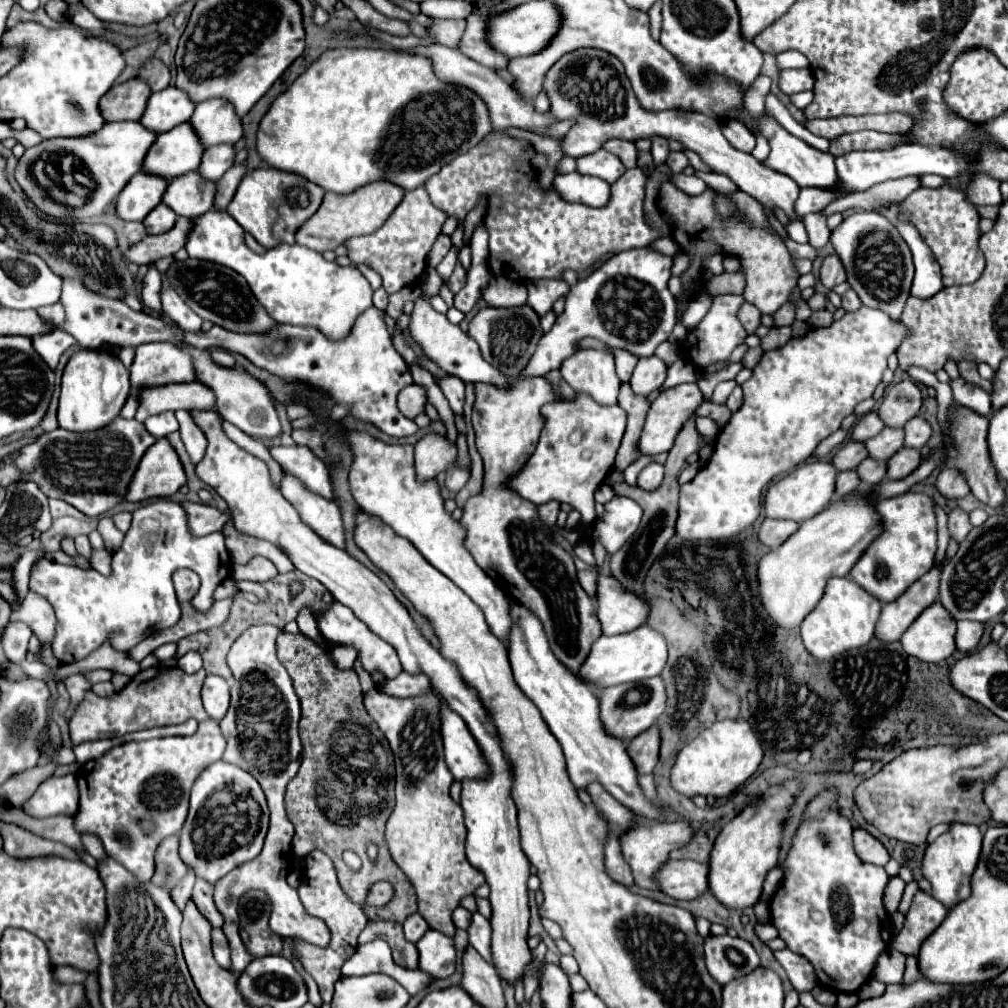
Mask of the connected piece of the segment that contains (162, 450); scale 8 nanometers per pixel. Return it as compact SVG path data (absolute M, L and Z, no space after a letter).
M163 438L157 440L141 458L137 472L133 474L127 486L125 500L141 502L147 498L173 496L185 482L185 470L177 454L171 448L171 444Z

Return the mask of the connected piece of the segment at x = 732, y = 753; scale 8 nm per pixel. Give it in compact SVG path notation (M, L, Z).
M721 720L713 724L709 730L703 730L695 740L691 740L679 754L671 768L671 788L687 798L695 796L713 796L713 798L725 798L733 790L737 790L761 764L763 748L759 744L759 738L753 734L747 720Z

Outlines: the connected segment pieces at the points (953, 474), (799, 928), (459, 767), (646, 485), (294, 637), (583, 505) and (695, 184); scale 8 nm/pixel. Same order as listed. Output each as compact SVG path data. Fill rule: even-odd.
M943 468L935 486L945 498L965 498L971 492L965 478L953 468Z
M831 786L831 788L825 788L823 792L819 792L819 794L807 804L807 808L805 808L805 818L803 818L803 822L799 824L797 834L795 834L793 840L791 840L791 848L789 848L789 852L787 852L787 858L779 864L779 868L783 870L783 884L781 884L781 888L775 892L773 900L769 902L769 910L771 910L771 924L777 928L779 936L785 940L787 948L793 950L795 954L805 956L805 958L813 964L815 974L817 974L817 978L819 978L819 984L823 984L823 986L827 986L827 988L833 988L833 990L837 990L837 992L857 992L857 990L869 980L869 976L871 976L871 972L873 972L873 968L875 968L875 964L877 964L877 958L881 956L881 952L883 952L883 950L887 948L887 944L891 942L891 920L889 920L887 910L885 910L885 906L883 906L883 890L885 890L885 884L887 884L889 876L887 876L885 868L875 866L875 864L869 864L869 862L863 862L863 860L857 856L857 852L855 852L855 848L853 848L853 826L851 826L851 820L841 814L841 810L839 810L839 806L837 806L837 798L839 798L839 792L837 792L835 786ZM849 922L853 922L853 930L845 930L845 926L847 926Z
M439 700L441 710L441 736L445 746L445 762L455 780L463 778L477 778L487 774L485 760L477 750L463 718L453 712L443 700Z
M651 462L649 466L645 466L637 478L639 488L643 490L655 490L663 480L663 464L659 462Z
M281 632L277 638L277 658L289 672L295 694L301 702L301 768L287 784L285 796L285 810L295 826L291 852L297 858L303 858L313 850L325 852L337 868L337 880L343 892L351 902L363 906L363 912L371 922L389 920L403 924L417 910L417 902L413 886L391 860L383 840L385 822L395 806L395 774L391 766L385 766L393 764L391 758L385 758L391 748L363 706L359 678L353 670L339 672L329 654L303 634ZM351 808L361 808L361 816ZM367 844L375 844L379 848L377 864L369 862L365 852ZM345 850L353 850L363 860L359 872L345 866L341 858ZM377 880L387 880L397 890L397 896L393 896L393 900L383 908L365 904L365 890Z
M577 394L575 402L561 400L561 402L545 404L541 412L545 414L545 428L541 432L539 444L537 444L535 452L531 454L531 458L525 462L525 466L509 478L507 486L537 506L551 502L551 500L567 502L575 510L581 512L583 524L589 524L597 518L593 494L597 492L601 482L605 482L605 478L613 470L613 460L615 460L617 448L621 444L623 432L625 432L625 412L619 406L601 406L601 404L593 402L593 398L587 398L583 394Z
M677 174L677 176L671 176L673 184L679 186L681 190L687 190L687 194L701 194L707 184L699 178L699 176L685 176L685 174Z

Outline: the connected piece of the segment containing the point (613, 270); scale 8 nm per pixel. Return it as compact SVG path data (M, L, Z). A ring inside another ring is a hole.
M633 248L633 250L613 256L599 270L595 270L587 278L579 280L579 284L569 290L563 314L557 316L557 322L553 324L553 328L545 334L545 338L541 338L537 354L533 354L523 376L545 376L551 370L559 370L561 364L579 350L579 342L585 336L593 336L611 348L627 350L639 358L653 356L655 348L661 342L669 340L669 334L673 332L673 328L677 324L675 296L667 288L667 282L671 278L671 264L673 264L673 258L663 256L651 248Z

